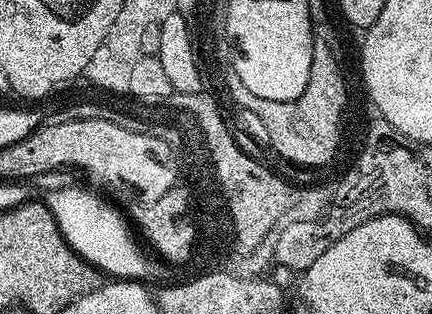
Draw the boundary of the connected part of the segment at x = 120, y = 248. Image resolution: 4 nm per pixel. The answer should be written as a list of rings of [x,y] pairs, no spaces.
[[[70,185],[59,191],[46,194],[45,202],[56,222],[60,233],[67,239],[67,243],[85,261],[104,274],[120,280],[135,280],[142,283],[161,281],[168,277],[170,268],[156,258],[149,259],[133,241],[129,229],[120,213],[97,194]]]

